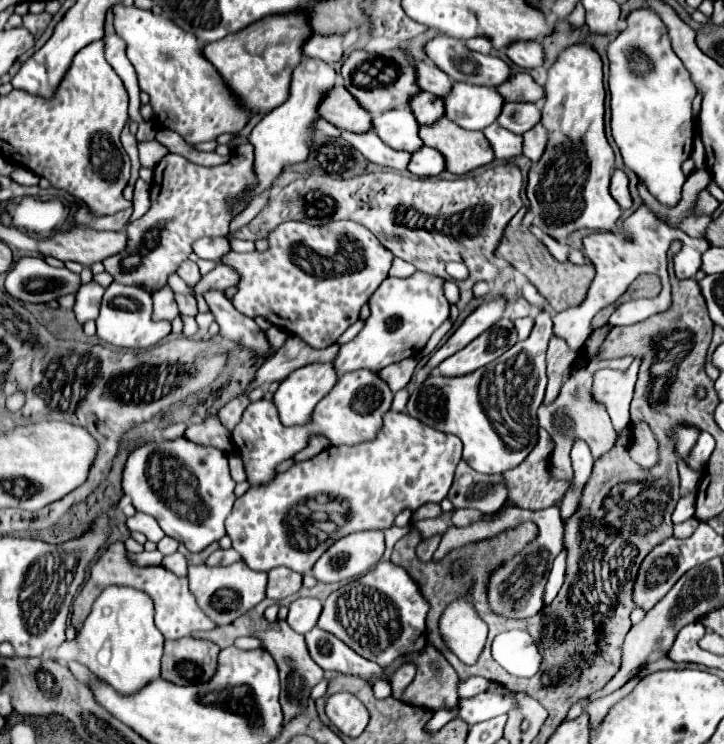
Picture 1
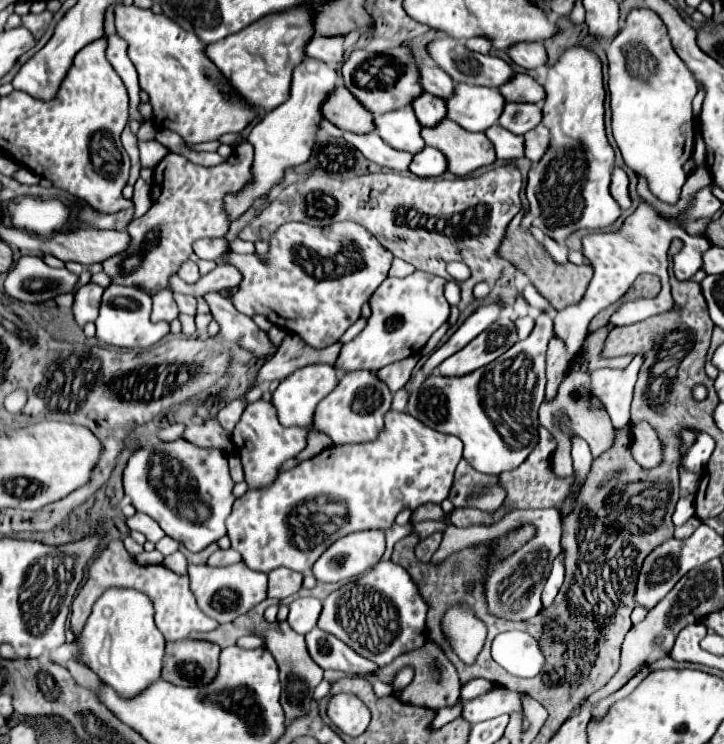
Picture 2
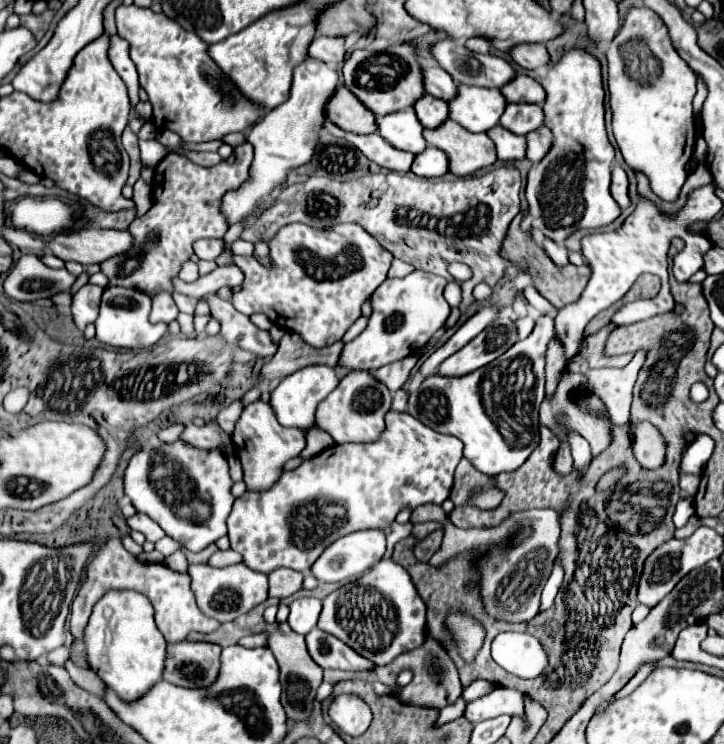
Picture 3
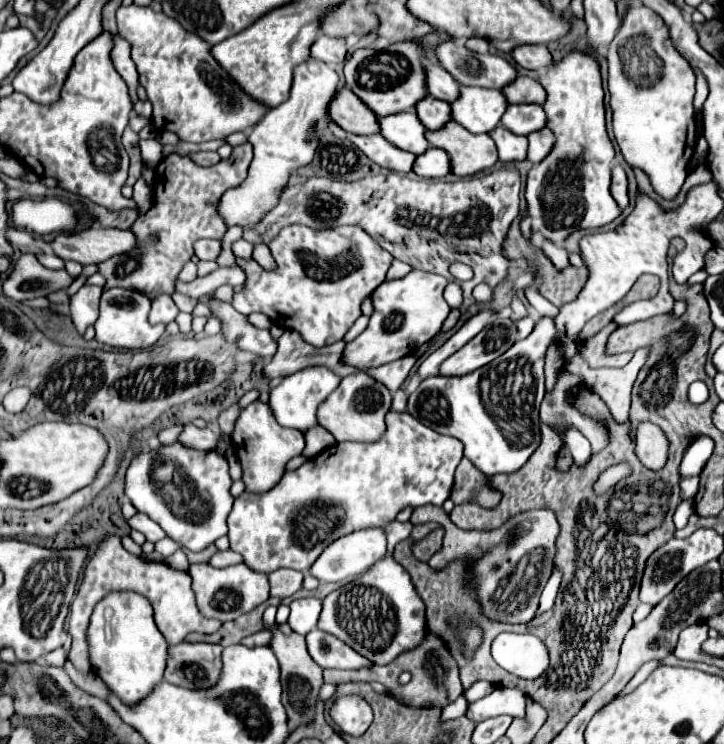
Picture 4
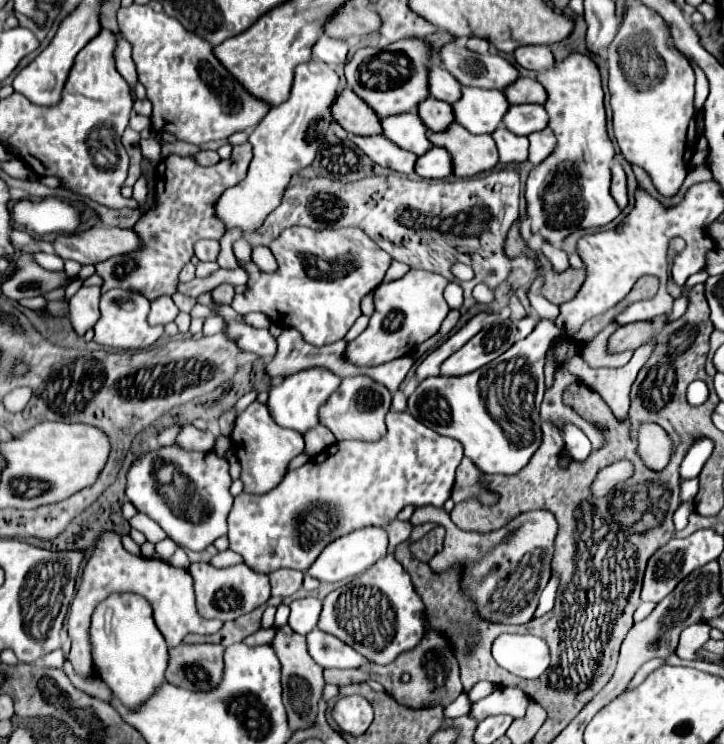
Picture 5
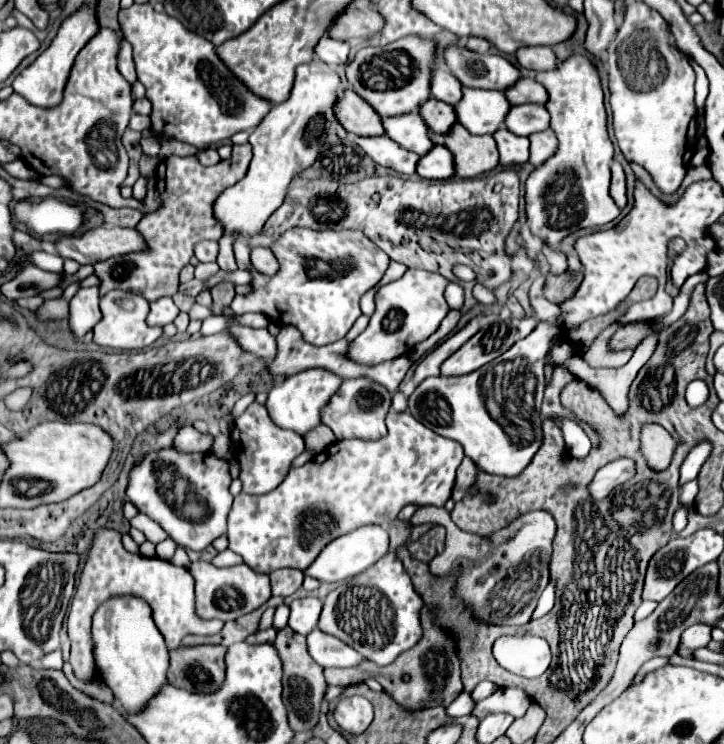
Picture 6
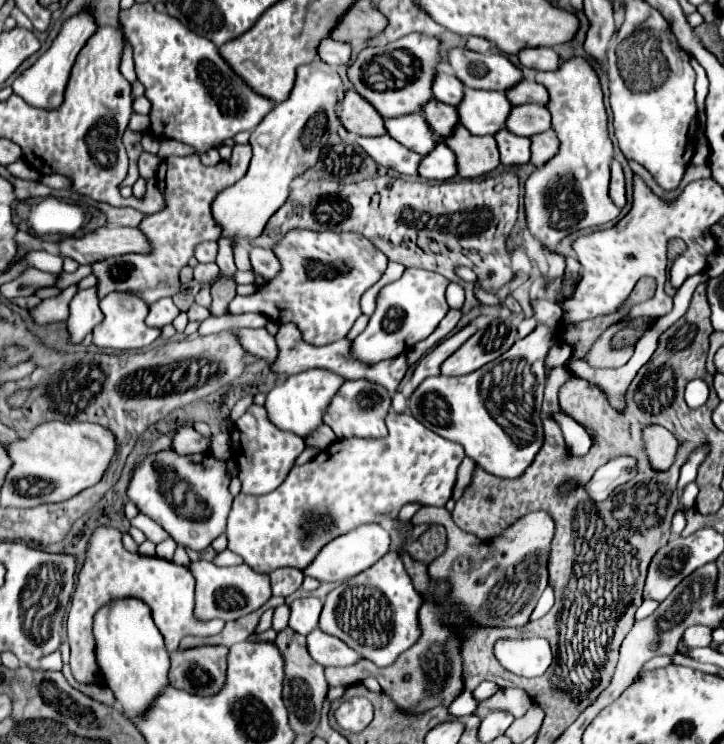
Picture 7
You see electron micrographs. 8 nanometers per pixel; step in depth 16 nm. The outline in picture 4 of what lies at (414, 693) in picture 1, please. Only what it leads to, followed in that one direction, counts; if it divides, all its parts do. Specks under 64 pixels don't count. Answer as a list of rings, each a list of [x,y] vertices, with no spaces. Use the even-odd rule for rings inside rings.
[[[430,630],[426,632],[426,636],[418,648],[412,648],[412,650],[400,654],[388,666],[394,670],[394,678],[398,678],[402,672],[412,674],[412,680],[408,684],[400,684],[400,690],[396,690],[396,696],[394,696],[398,702],[402,702],[406,706],[432,706],[432,702],[440,704],[440,706],[448,706],[456,696],[460,696],[464,692],[464,688],[460,684],[456,660],[450,656],[446,642],[440,636],[432,634]]]

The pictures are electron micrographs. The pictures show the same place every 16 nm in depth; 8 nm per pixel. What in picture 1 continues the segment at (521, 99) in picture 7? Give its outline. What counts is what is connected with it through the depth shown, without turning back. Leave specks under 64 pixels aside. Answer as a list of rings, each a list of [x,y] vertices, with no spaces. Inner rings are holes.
[[[512,74],[510,80],[498,86],[498,92],[506,102],[538,102],[544,98],[544,88],[530,74]]]

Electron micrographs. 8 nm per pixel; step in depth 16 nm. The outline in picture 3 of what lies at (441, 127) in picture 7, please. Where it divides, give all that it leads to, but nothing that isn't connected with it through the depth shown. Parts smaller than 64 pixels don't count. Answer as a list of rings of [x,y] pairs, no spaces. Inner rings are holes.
[[[430,94],[420,98],[414,104],[414,108],[416,108],[416,116],[424,124],[424,128],[440,128],[440,124],[444,124],[444,120],[450,118],[448,104],[444,100],[436,100]]]

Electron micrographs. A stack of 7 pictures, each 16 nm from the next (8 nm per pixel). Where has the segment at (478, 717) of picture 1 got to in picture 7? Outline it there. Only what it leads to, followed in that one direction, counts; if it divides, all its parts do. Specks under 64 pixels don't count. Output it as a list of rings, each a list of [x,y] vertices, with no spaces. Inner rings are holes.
[[[500,688],[492,698],[480,702],[476,714],[484,716],[488,708],[502,708],[502,710],[510,710],[516,718],[520,718],[520,716],[524,716],[528,712],[530,706],[532,706],[532,700],[524,690],[518,690],[518,688],[502,690]]]

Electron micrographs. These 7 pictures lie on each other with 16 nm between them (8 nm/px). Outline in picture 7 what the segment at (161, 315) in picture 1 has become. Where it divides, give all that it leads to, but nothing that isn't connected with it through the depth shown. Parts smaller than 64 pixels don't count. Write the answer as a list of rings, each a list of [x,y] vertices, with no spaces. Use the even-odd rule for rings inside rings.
[[[162,298],[150,306],[150,312],[146,316],[146,324],[152,328],[162,328],[162,326],[170,324],[178,314],[180,314],[180,310],[172,302],[172,298]]]

